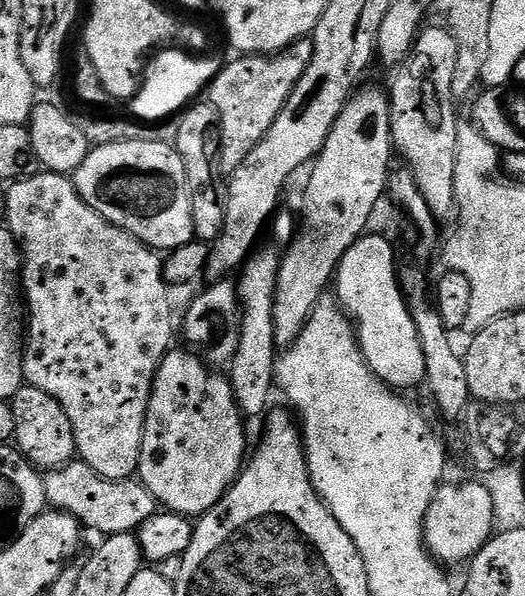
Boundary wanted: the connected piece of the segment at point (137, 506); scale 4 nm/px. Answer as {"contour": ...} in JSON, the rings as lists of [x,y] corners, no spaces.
{"contour":[[[80,460],[68,462],[66,466],[58,470],[48,471],[44,475],[44,479],[46,503],[52,509],[62,510],[64,514],[76,518],[86,531],[98,530],[101,536],[134,533],[152,514],[158,513],[159,510],[155,496],[151,496],[149,489],[140,480],[134,480],[133,478],[128,478],[122,482],[107,480],[103,476],[99,476],[99,472],[94,472],[88,464]]]}

